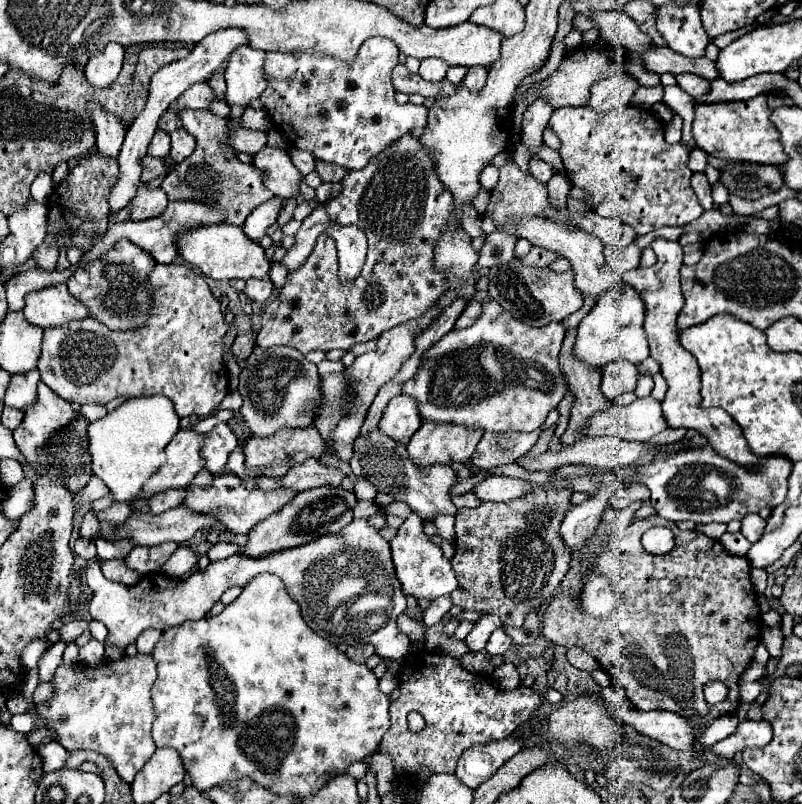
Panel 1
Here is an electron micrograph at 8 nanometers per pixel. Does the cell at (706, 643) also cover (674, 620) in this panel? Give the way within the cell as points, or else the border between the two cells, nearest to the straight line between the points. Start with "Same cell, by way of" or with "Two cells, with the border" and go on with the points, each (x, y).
Same cell, by way of (700, 648), (694, 641)

